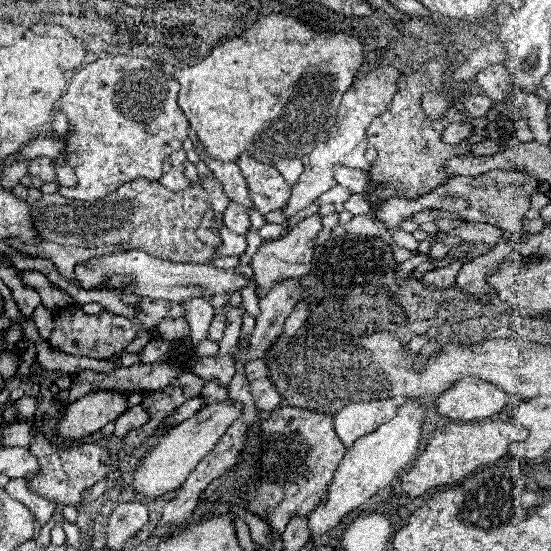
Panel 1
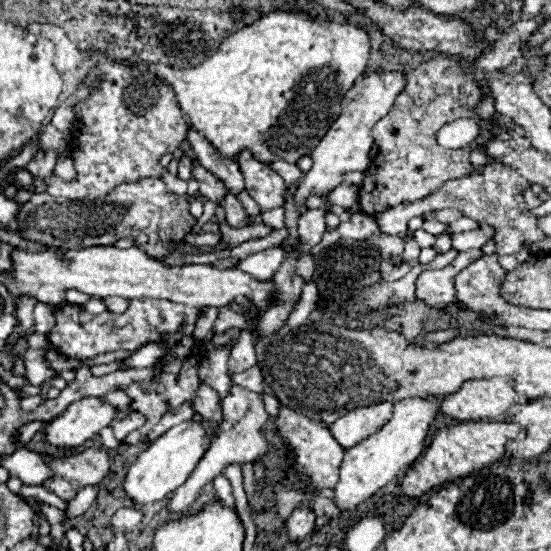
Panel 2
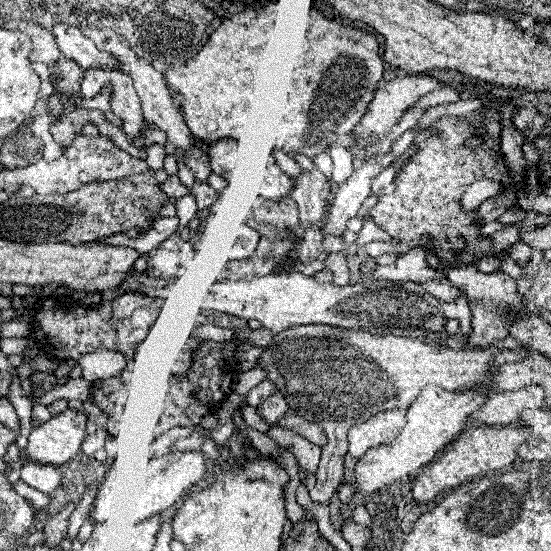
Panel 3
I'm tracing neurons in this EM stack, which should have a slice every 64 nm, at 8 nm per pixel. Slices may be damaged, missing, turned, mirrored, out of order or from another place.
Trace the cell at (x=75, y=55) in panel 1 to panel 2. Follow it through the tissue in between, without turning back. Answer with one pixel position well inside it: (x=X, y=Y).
(x=68, y=57)

